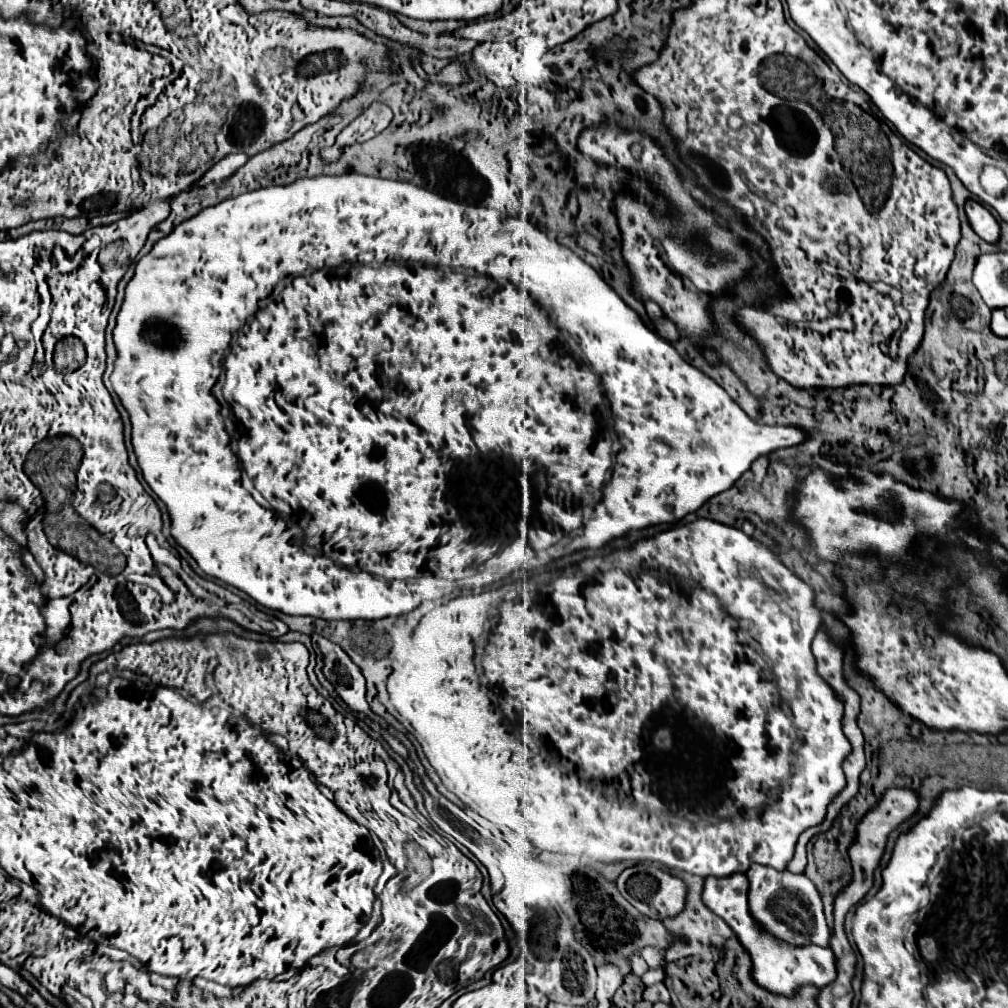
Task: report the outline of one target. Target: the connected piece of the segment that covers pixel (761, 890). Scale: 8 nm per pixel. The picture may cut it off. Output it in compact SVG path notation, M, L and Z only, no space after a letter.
M753 863L749 867L749 871L745 873L747 879L749 879L749 909L753 913L753 917L775 937L791 943L791 945L809 945L809 943L815 943L819 947L827 947L829 945L829 925L825 921L825 915L823 915L823 903L821 903L821 897L815 889L815 885L803 875L803 873L791 873L791 871L777 871L773 867L763 867L763 865L757 865Z

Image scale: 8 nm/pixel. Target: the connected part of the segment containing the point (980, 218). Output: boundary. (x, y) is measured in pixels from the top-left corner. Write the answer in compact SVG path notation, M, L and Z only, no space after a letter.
M967 201L965 203L965 211L969 217L969 223L973 227L973 231L985 239L987 243L997 243L1001 237L1001 225L997 223L997 219L991 215L991 211L977 203L977 201Z

